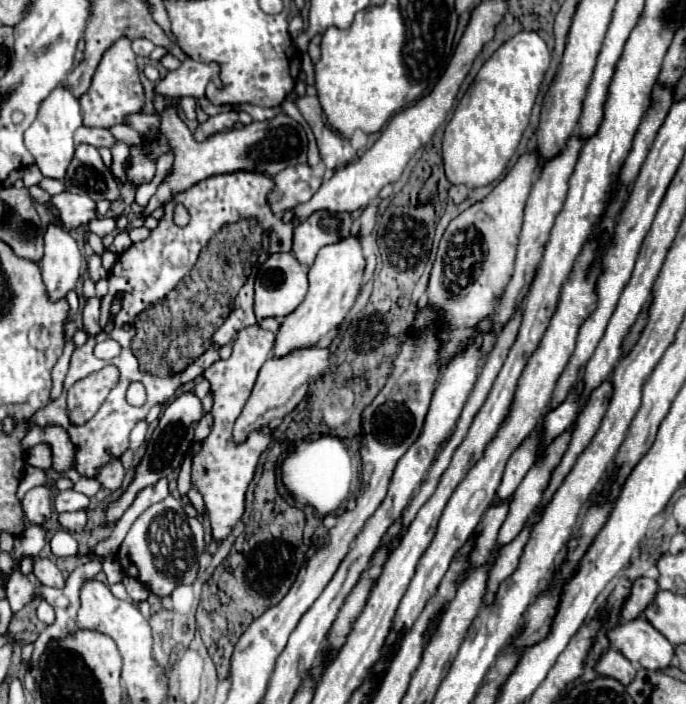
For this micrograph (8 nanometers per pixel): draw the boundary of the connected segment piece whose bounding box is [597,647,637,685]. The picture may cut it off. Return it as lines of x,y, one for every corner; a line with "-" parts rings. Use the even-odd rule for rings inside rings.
609,649
597,663
597,673
605,675
605,677
613,677
617,681
621,681
623,685
629,685
635,677
635,667
629,659
625,659
617,649

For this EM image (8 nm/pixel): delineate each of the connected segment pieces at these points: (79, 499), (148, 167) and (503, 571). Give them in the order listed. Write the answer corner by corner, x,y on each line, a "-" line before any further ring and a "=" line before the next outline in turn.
67,489
67,491
59,491
57,499
53,499
53,507
63,513
63,511
79,511
85,509
89,505
89,497
83,493
77,493
75,489
=
131,147
131,165
127,169
127,179
129,183
141,185
141,183
149,183
155,175
155,163
151,159
145,157
145,149
139,147
=
539,511
535,517
531,517
525,525
525,529
505,547
499,549
499,557
493,565
493,571
489,571
489,591
485,595
485,605
489,605
493,601
493,595
497,593
497,587
501,583
501,579
507,579
515,569
517,569
517,559
521,557
521,551
525,547
525,539
529,537
529,527
533,527
533,523
539,519

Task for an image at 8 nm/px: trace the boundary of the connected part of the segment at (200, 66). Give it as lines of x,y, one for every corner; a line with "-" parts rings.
185,59
179,69
169,71
155,87
155,91
169,99
181,97
205,97
205,87
209,81
217,83
219,79
219,63
199,63
193,59

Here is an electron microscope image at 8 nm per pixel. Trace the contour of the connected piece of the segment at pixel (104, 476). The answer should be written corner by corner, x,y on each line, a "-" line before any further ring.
113,457
109,463
105,463
103,467
99,467
99,473
95,475
95,479
97,479
103,487
115,491
117,487
121,487
123,473
125,473
125,471
123,471
123,465
121,465
121,459

